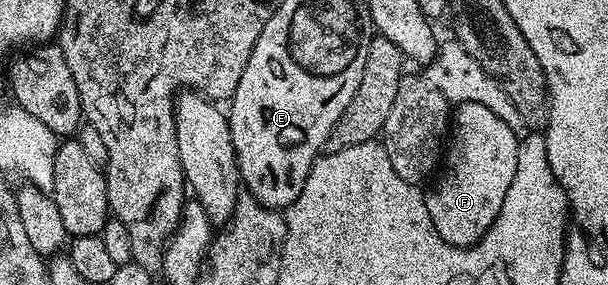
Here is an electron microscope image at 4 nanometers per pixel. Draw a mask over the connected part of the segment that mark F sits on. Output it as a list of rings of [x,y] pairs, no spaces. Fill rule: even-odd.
[[[465,102],[464,104],[454,105],[453,111],[449,116],[449,139],[445,144],[445,163],[438,173],[438,176],[440,175],[439,181],[431,189],[426,189],[425,192],[427,205],[429,206],[429,218],[433,218],[433,226],[437,230],[437,234],[441,234],[441,238],[445,238],[447,244],[452,244],[458,248],[469,248],[471,245],[479,243],[479,239],[489,230],[489,226],[493,226],[497,214],[501,214],[501,206],[505,202],[505,194],[509,194],[509,185],[513,182],[513,174],[517,174],[520,143],[520,137],[515,136],[513,130],[509,130],[509,126],[505,126],[505,122],[501,118],[497,118],[497,114],[493,114],[493,110],[489,110],[489,106],[481,106],[481,102]]]

